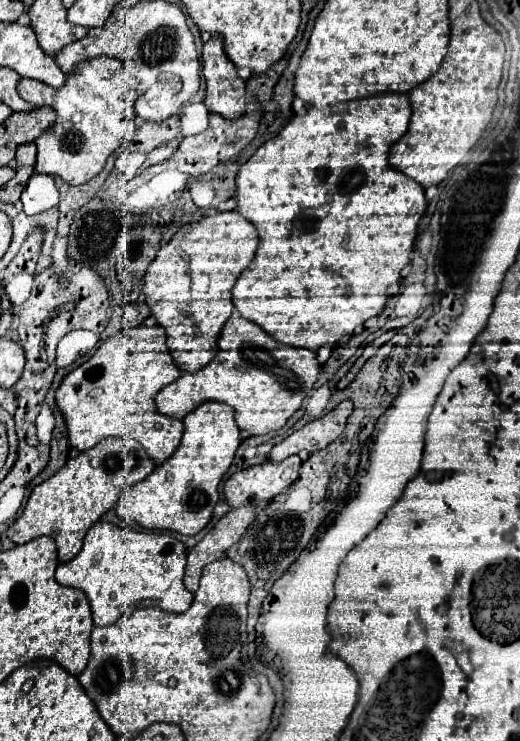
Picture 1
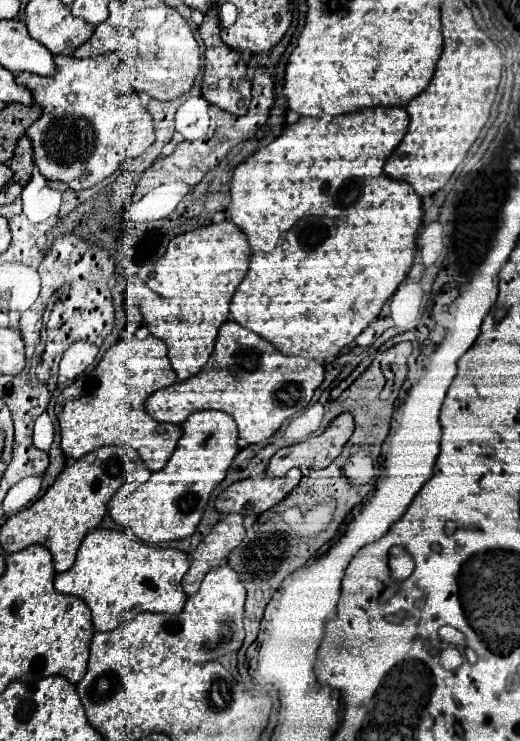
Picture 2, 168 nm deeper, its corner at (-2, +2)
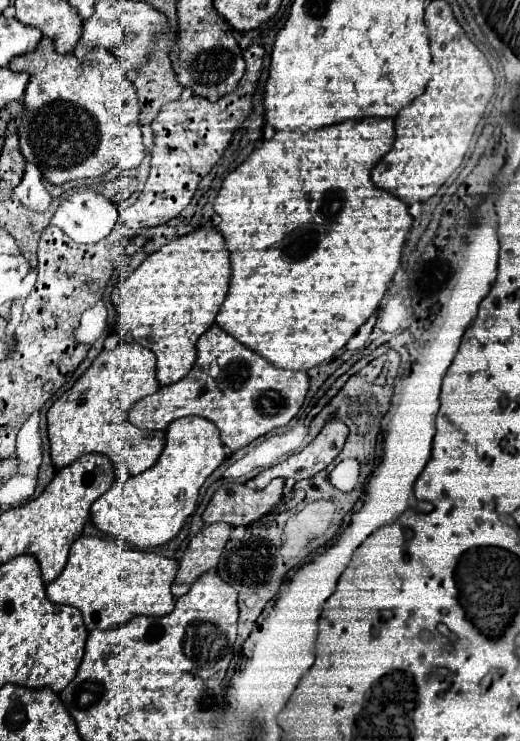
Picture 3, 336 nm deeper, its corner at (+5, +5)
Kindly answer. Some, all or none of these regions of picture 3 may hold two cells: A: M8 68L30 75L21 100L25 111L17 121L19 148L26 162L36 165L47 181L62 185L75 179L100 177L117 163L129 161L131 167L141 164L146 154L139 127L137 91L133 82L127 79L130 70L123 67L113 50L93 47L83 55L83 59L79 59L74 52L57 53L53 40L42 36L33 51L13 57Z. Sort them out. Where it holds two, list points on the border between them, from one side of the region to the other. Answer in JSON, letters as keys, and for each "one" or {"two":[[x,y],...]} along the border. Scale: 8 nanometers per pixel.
{"A":"one"}

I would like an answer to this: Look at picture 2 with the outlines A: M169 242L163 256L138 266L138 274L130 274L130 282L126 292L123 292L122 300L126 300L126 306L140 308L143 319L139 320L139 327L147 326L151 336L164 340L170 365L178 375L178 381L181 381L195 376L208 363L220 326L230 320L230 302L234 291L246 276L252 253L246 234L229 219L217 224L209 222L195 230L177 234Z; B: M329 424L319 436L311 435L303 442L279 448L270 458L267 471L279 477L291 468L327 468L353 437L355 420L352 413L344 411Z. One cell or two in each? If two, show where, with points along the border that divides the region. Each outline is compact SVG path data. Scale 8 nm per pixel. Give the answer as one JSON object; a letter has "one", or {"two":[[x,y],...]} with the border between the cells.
{"A":"one","B":"one"}

